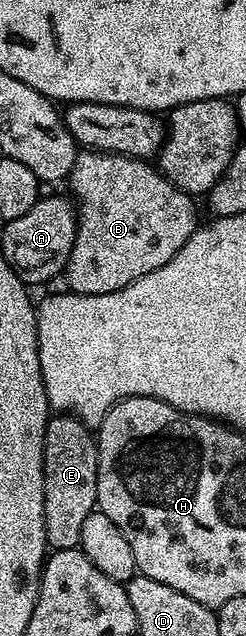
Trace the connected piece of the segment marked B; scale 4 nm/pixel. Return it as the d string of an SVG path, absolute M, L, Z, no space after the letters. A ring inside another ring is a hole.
M83 149L70 173L69 186L78 212L78 227L64 273L75 294L116 292L140 280L140 276L156 272L160 264L168 264L168 260L172 260L172 256L184 248L200 225L198 214L194 211L195 199L179 186L173 186L157 165L140 158Z

